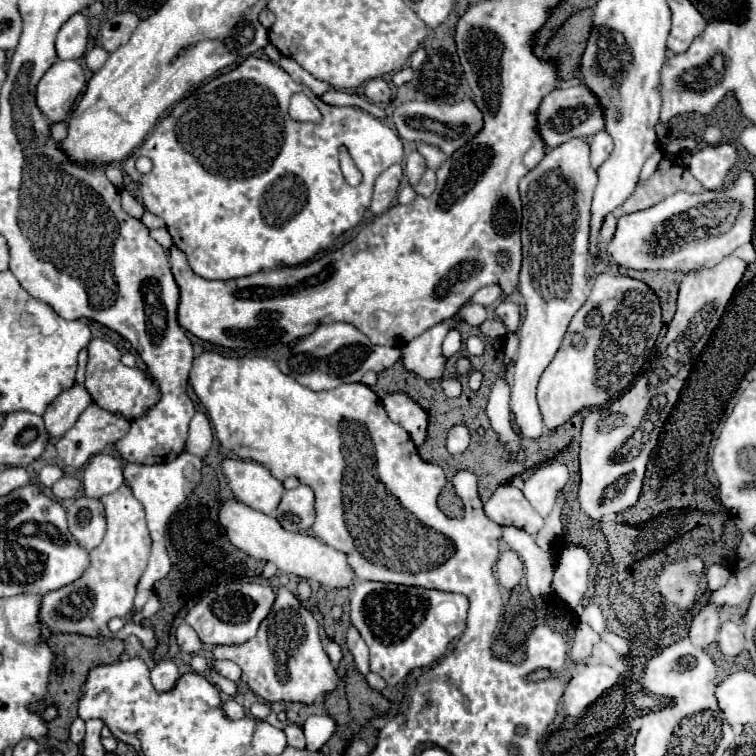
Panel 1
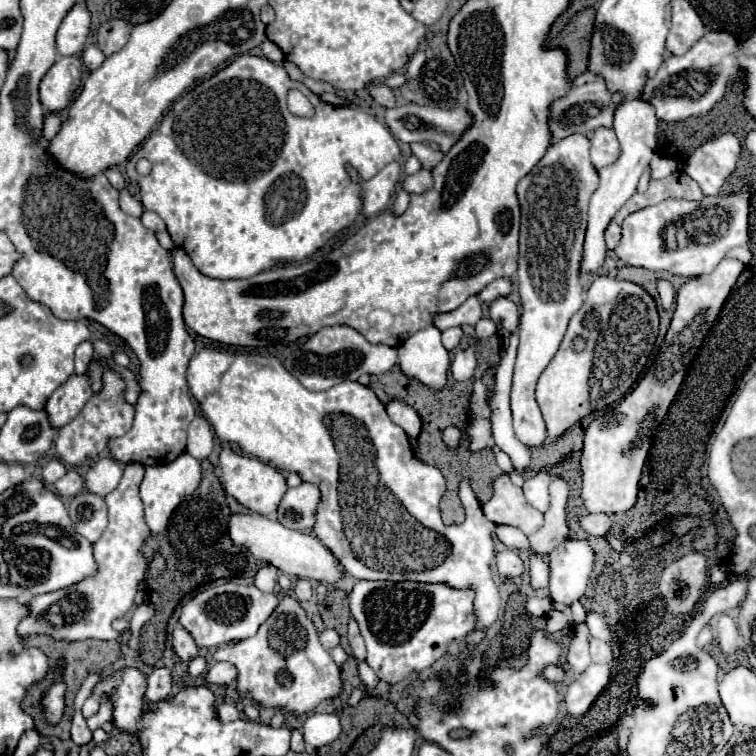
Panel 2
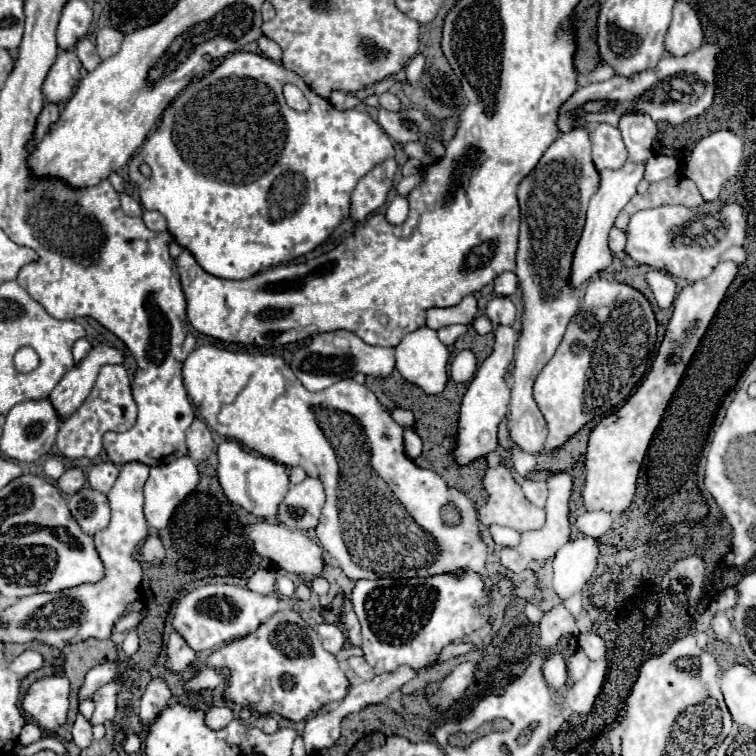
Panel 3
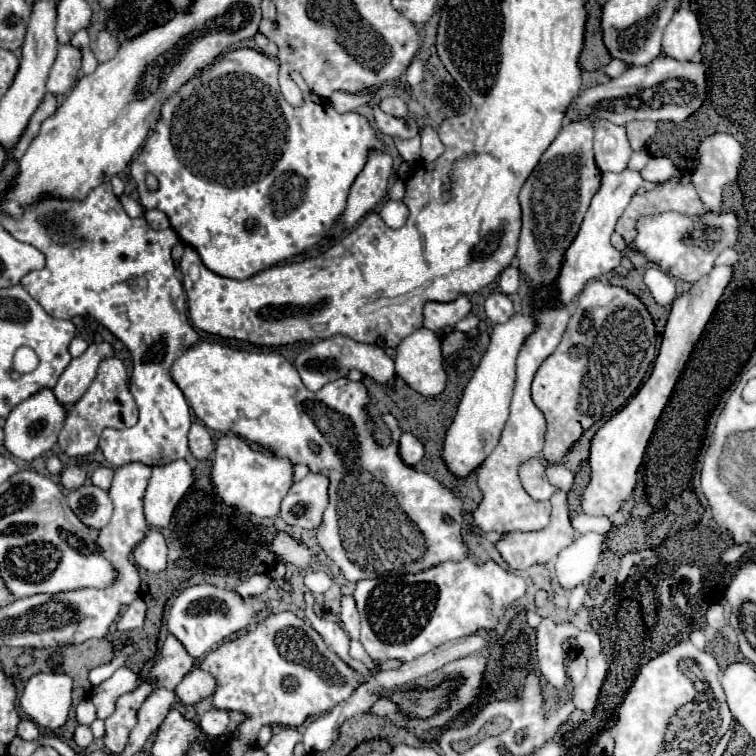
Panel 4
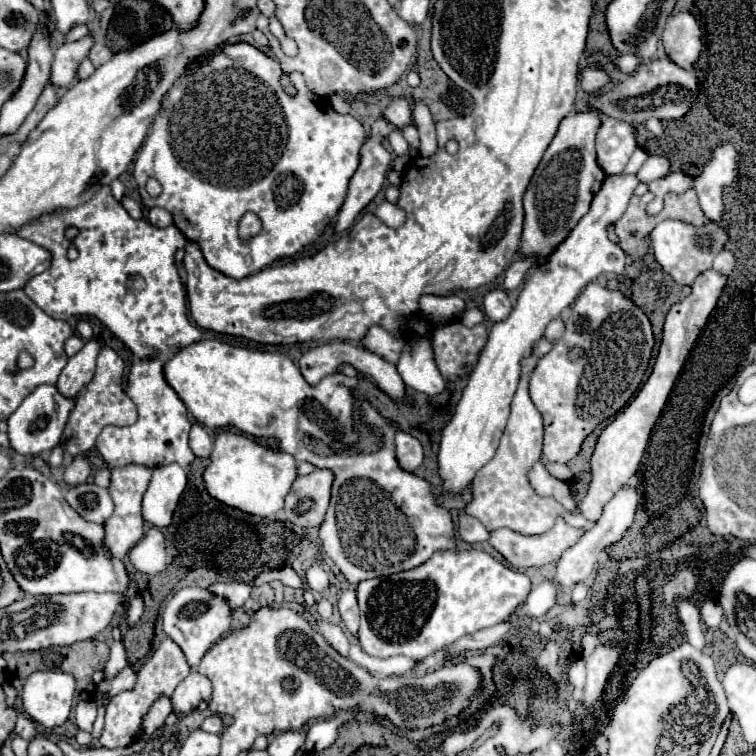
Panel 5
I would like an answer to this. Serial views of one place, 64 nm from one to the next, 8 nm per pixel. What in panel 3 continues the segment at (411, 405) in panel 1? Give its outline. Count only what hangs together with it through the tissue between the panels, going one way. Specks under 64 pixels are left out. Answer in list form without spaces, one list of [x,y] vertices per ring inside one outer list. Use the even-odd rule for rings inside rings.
[[[396,406],[396,408],[390,412],[390,416],[392,416],[402,428],[408,428],[408,430],[414,428],[414,414],[412,414],[410,410],[404,410],[404,408]]]

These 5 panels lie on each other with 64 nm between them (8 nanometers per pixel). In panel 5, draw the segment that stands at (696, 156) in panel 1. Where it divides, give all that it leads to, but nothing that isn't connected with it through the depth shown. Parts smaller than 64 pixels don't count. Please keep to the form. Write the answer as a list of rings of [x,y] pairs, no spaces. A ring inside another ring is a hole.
[[[720,142],[702,172],[694,178],[694,190],[698,192],[700,206],[708,220],[722,218],[722,188],[736,178],[736,156],[738,152],[732,142]]]

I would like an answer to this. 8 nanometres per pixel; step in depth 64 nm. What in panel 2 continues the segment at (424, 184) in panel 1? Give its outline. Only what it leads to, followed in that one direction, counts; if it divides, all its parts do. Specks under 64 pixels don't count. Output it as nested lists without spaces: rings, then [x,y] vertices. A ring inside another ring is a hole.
[[[420,170],[416,176],[406,176],[404,180],[404,190],[412,192],[412,194],[424,194],[432,188],[434,178],[430,170]]]

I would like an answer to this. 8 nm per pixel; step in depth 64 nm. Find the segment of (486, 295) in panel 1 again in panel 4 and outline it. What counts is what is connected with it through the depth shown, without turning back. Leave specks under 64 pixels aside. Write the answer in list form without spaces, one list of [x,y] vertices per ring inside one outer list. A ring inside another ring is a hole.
[[[508,266],[502,274],[500,274],[500,282],[498,282],[498,286],[500,286],[500,290],[504,292],[504,294],[514,294],[518,288],[520,288],[520,272],[518,272],[518,268],[516,266]]]

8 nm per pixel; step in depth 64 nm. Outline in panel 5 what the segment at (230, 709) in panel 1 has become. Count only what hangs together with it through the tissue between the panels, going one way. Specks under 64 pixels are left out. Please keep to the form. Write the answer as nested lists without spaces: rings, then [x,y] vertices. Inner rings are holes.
[[[218,714],[206,716],[200,728],[202,728],[204,732],[210,732],[210,734],[220,734],[222,728],[224,728],[224,724],[222,724],[222,716],[218,716]]]

